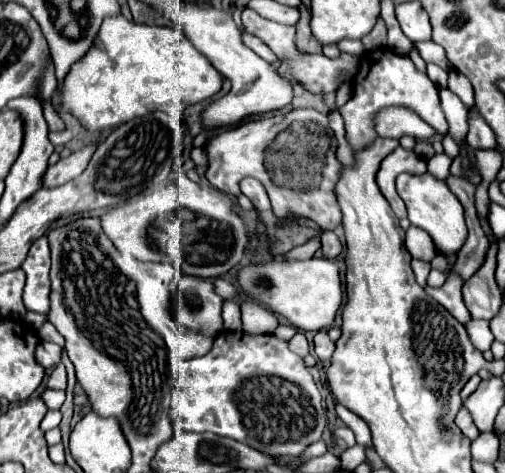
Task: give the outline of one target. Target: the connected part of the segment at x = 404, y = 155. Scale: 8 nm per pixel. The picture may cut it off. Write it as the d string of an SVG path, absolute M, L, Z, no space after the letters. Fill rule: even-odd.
M397 146L383 162L381 168L377 172L377 184L381 194L389 200L393 212L397 218L407 218L407 210L403 200L399 198L397 190L395 190L395 178L401 172L409 172L409 174L423 174L427 172L427 164L423 158L419 158L413 150L405 150L401 146Z

